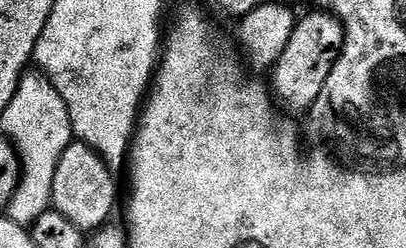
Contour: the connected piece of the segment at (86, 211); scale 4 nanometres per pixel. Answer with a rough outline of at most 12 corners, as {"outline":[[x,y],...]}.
{"outline":[[74,140],[55,170],[52,206],[83,232],[111,221],[111,167]]}

